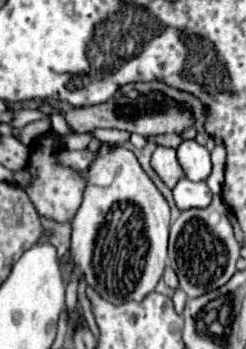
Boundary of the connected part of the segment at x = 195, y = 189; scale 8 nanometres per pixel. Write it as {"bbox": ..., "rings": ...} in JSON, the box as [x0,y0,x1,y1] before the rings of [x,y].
{"bbox":[172,177,212,211],"rings":[[[182,177],[176,187],[172,189],[174,203],[180,211],[192,209],[192,207],[208,207],[212,201],[212,191],[208,189],[206,181],[190,181]]]}

